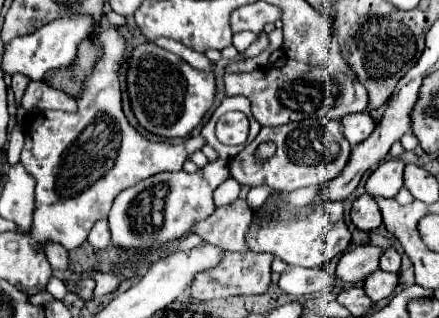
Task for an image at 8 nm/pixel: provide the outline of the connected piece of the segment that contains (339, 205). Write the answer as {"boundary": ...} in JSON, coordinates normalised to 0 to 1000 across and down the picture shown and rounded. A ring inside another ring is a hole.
{"boundary":[[[740,626],[686,689],[613,695],[608,676],[576,676],[576,695],[558,733],[558,764],[572,789],[622,796],[654,833],[736,840],[745,821],[790,783],[790,770],[800,764],[800,726],[781,689],[781,632]]]}

